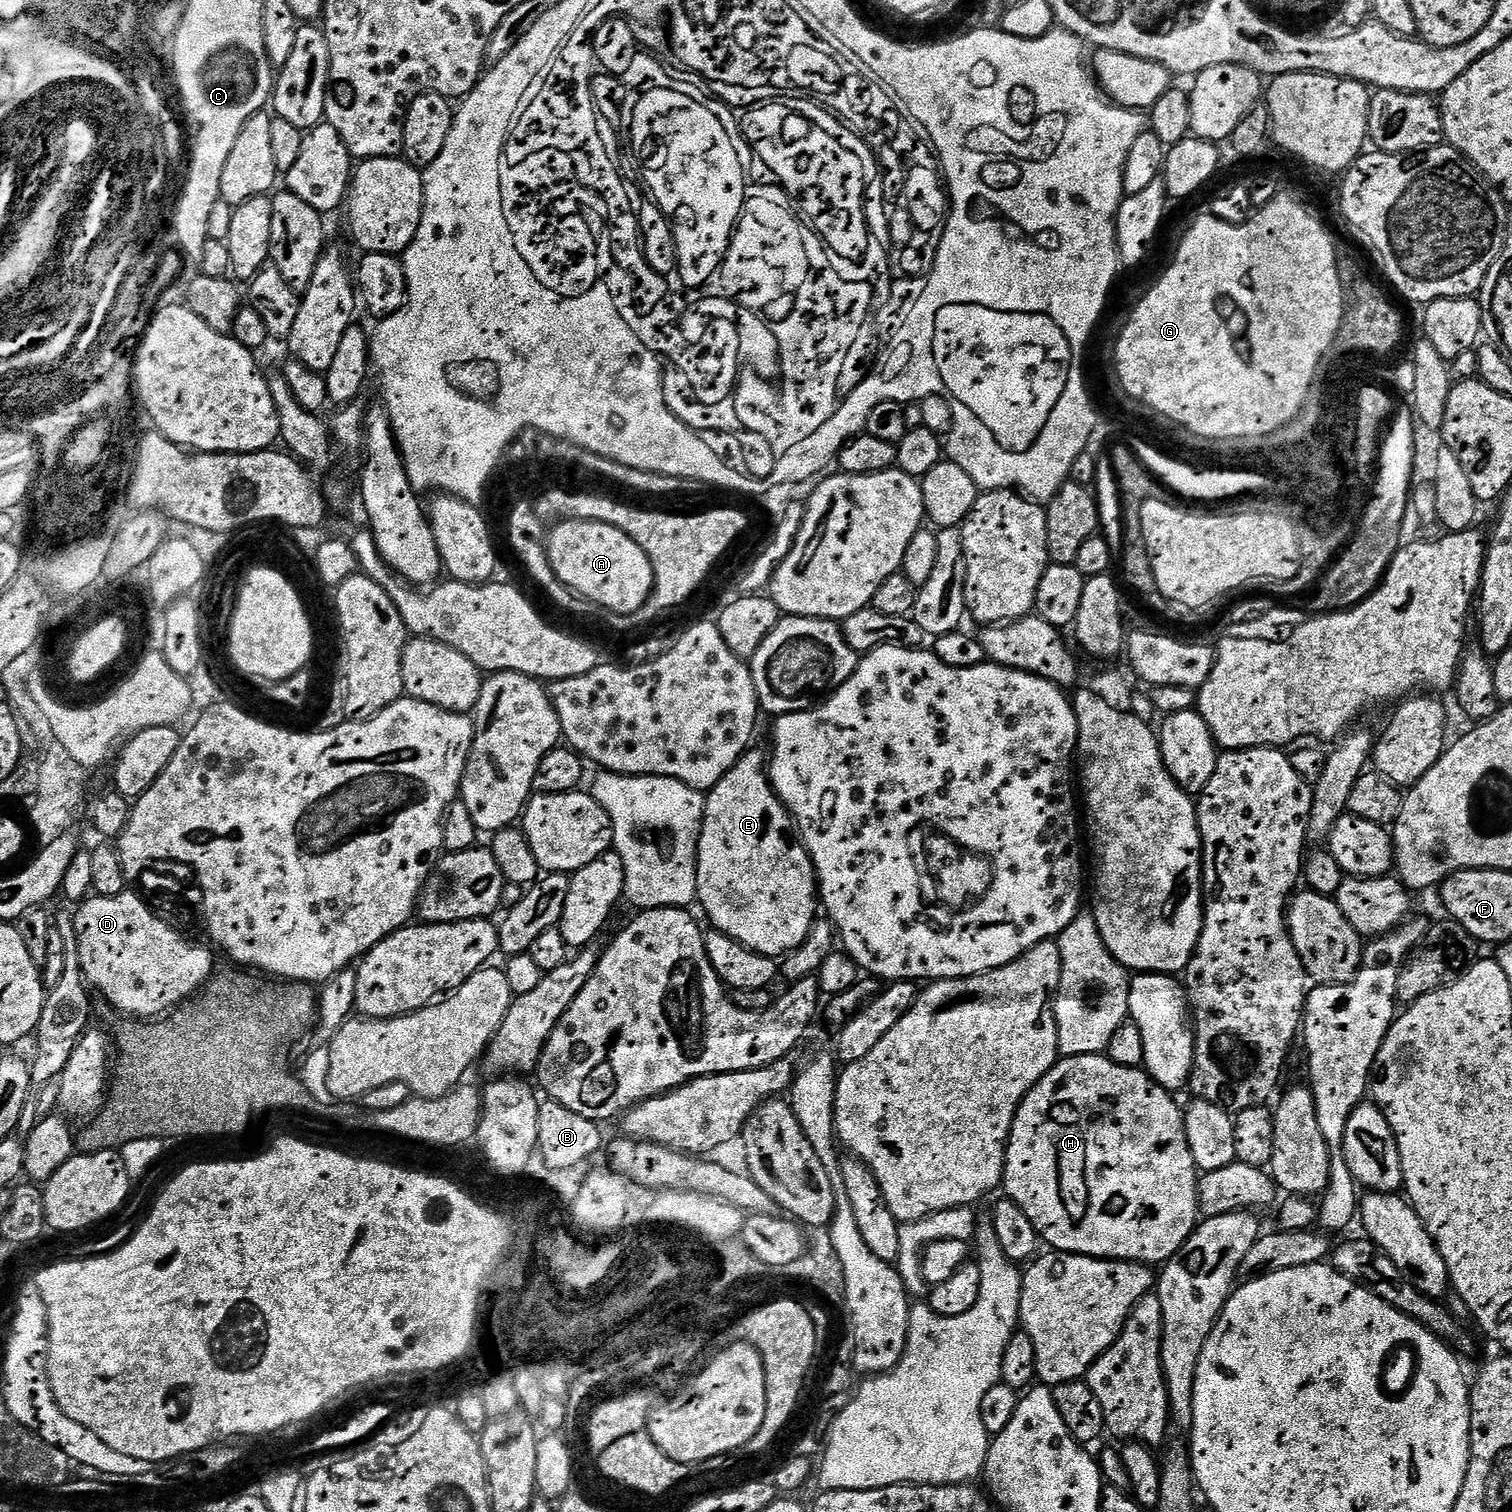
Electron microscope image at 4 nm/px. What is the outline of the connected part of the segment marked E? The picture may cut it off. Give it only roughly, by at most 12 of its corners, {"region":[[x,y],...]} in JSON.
{"region":[[749,750],[706,793],[696,900],[783,958],[818,915],[816,871]]}

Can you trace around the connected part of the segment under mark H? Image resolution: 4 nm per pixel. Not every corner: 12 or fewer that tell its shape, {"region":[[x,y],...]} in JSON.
{"region":[[1107,1055],[1024,1095],[1002,1192],[1058,1252],[1198,1223],[1177,1097]]}

